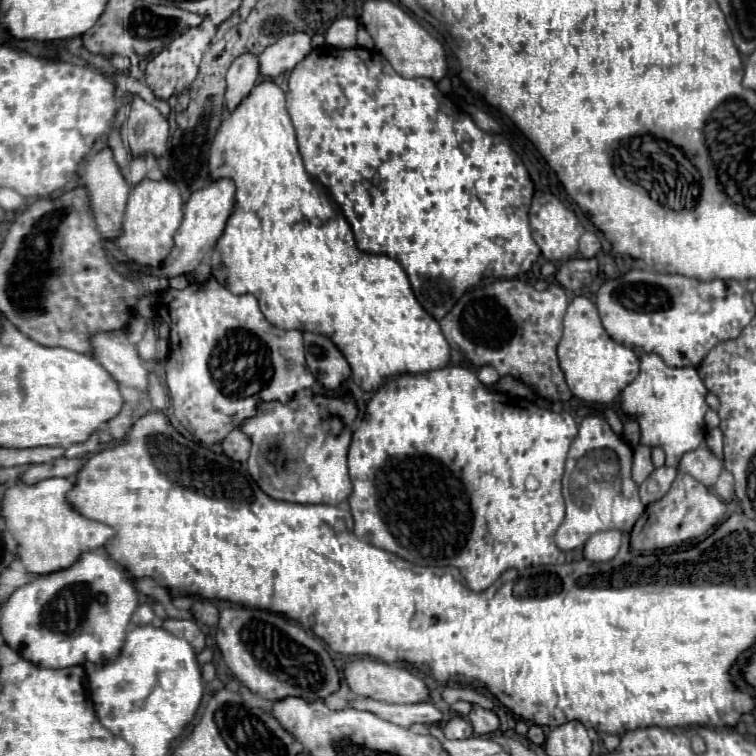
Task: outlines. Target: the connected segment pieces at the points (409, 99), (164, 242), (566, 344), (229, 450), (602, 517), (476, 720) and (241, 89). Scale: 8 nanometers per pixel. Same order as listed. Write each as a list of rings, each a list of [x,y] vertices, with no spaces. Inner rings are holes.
[[[322,45],[322,47],[312,49],[310,55],[306,55],[292,69],[290,79],[288,79],[286,107],[292,117],[296,135],[298,135],[298,145],[300,145],[300,153],[304,157],[306,171],[312,177],[316,177],[330,191],[332,199],[340,205],[346,221],[350,223],[350,227],[354,231],[354,239],[356,239],[358,249],[366,251],[366,253],[382,253],[382,255],[388,255],[394,261],[398,261],[410,277],[416,299],[436,319],[442,319],[454,307],[454,303],[464,295],[464,291],[482,279],[482,273],[494,261],[496,251],[500,251],[500,255],[492,263],[492,275],[498,279],[518,277],[518,275],[530,271],[530,267],[540,259],[540,249],[534,243],[532,231],[528,225],[528,209],[530,209],[534,185],[528,177],[524,163],[520,161],[516,151],[510,147],[510,141],[506,137],[496,135],[496,139],[494,139],[492,133],[484,133],[482,129],[478,129],[478,125],[472,121],[472,117],[466,115],[464,111],[460,111],[458,107],[456,107],[456,119],[454,119],[454,103],[436,87],[434,81],[430,81],[426,77],[416,77],[416,79],[400,77],[392,69],[388,59],[374,49],[362,49],[362,47],[334,49],[330,45]],[[374,177],[380,179],[378,185],[372,185]]]
[[[144,179],[130,191],[124,215],[124,229],[122,235],[116,239],[116,245],[126,257],[130,257],[140,267],[146,265],[158,269],[174,247],[172,237],[180,223],[182,223],[182,197],[178,187],[166,179],[164,181]]]
[[[574,297],[564,315],[564,335],[558,343],[560,367],[566,375],[570,391],[586,404],[610,403],[614,397],[638,377],[638,357],[632,349],[618,345],[602,329],[596,305],[588,297]]]
[[[234,429],[226,435],[226,439],[222,443],[222,449],[234,461],[244,463],[248,459],[248,453],[250,453],[250,439],[242,429]]]
[[[598,415],[584,417],[580,423],[578,437],[570,447],[566,473],[562,479],[566,519],[556,531],[556,545],[562,551],[582,547],[588,537],[598,531],[630,531],[634,527],[646,507],[638,497],[638,485],[632,481],[630,469],[632,449],[610,429],[606,419]]]
[[[478,705],[472,707],[470,715],[468,715],[472,727],[474,727],[474,733],[478,735],[488,735],[488,733],[494,733],[498,727],[500,727],[500,719],[494,711],[488,711],[488,709],[482,709]]]
[[[252,53],[240,55],[228,69],[228,89],[226,89],[226,107],[228,111],[236,109],[244,101],[258,81],[258,59]]]

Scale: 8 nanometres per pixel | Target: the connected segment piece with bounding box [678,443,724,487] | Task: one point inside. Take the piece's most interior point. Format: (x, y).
(702, 464)

